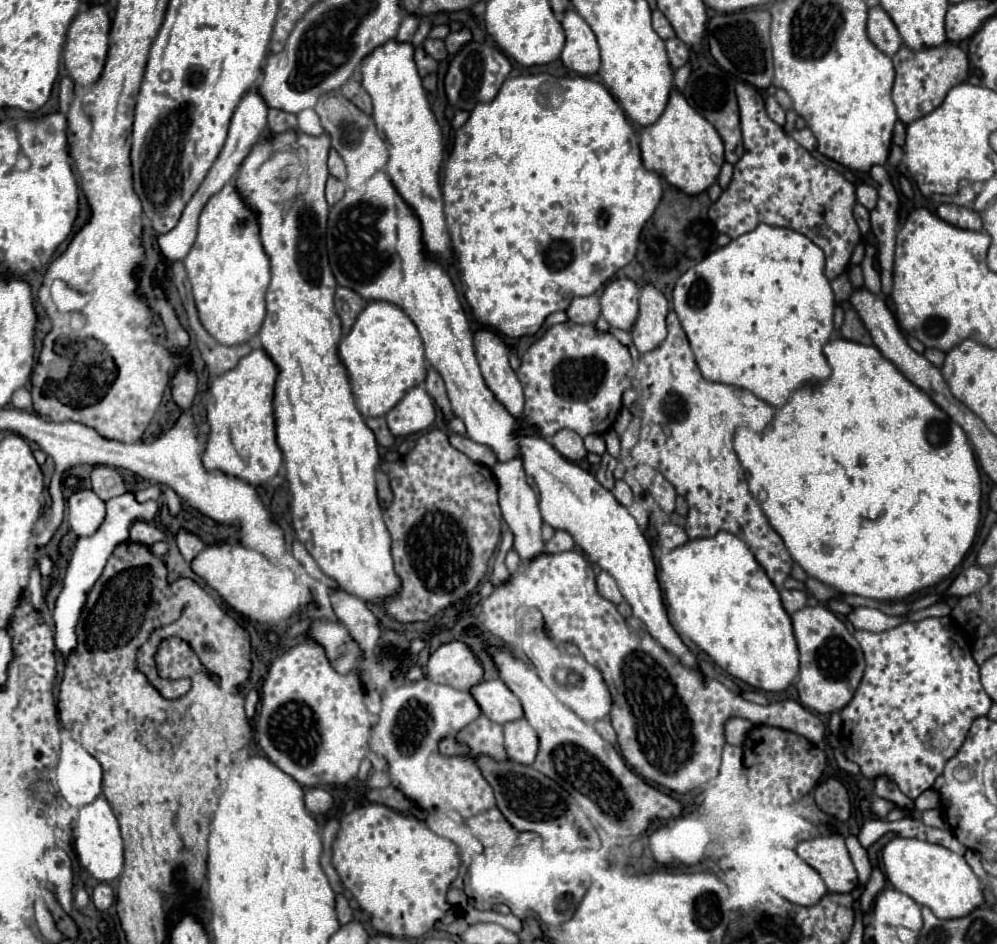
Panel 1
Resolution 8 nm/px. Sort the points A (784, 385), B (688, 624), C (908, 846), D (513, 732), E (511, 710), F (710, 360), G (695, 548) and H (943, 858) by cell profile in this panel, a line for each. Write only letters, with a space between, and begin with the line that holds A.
A F
B G
C H
D
E

